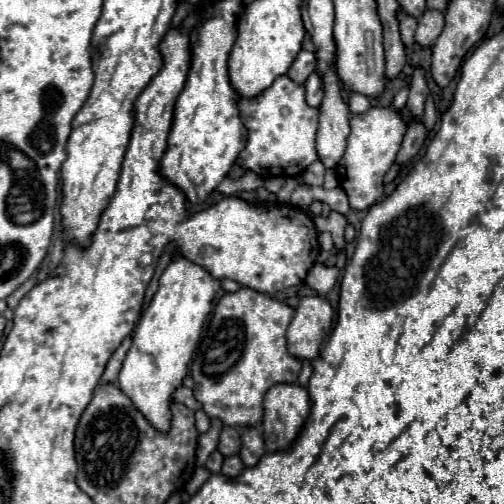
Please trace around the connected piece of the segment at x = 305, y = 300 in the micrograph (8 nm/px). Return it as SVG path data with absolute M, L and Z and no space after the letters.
M302 297L286 333L288 351L298 359L318 357L322 343L332 331L332 317L334 311L324 297Z

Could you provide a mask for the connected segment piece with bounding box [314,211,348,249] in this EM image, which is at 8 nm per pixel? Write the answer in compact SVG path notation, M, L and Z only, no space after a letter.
M330 211L330 215L326 217L316 217L314 225L320 233L328 231L336 243L338 249L344 249L344 229L346 229L346 215L338 213L338 211Z

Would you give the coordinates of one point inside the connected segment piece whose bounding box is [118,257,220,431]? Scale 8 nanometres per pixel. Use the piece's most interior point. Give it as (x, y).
(169, 331)

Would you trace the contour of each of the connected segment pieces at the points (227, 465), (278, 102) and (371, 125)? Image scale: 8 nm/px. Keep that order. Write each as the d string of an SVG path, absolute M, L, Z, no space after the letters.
M232 455L232 457L226 457L226 459L224 459L222 473L224 473L226 477L236 477L236 475L242 473L242 469L244 469L244 463L240 461L238 455Z
M286 75L278 77L262 95L254 101L238 101L240 119L248 129L246 147L240 151L236 165L250 169L262 179L280 177L284 173L302 173L310 163L318 159L314 139L318 127L318 109L306 105L304 85L296 85Z
M372 107L364 115L354 115L350 119L350 129L352 131L348 135L346 153L336 167L336 177L350 199L350 207L356 211L364 211L372 207L384 193L384 175L396 161L396 153L406 133L406 123L402 115L390 107Z

